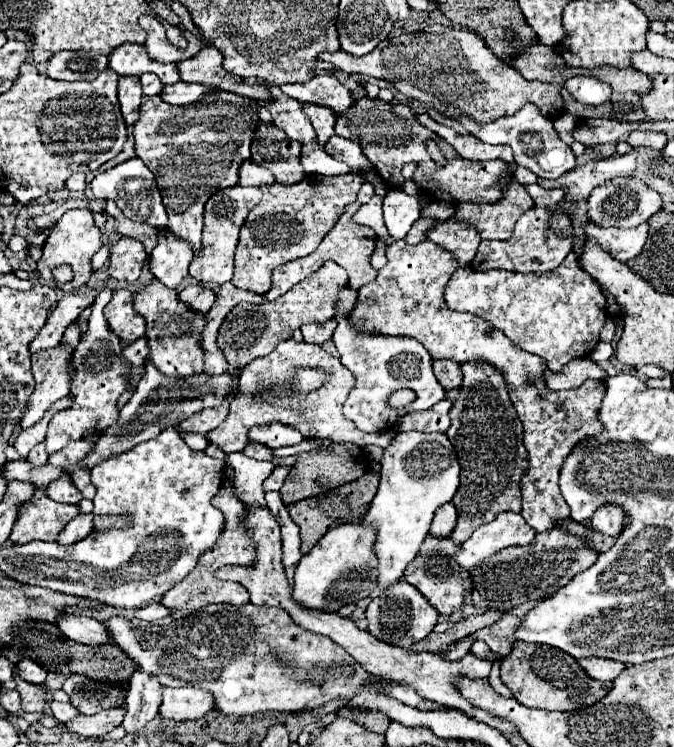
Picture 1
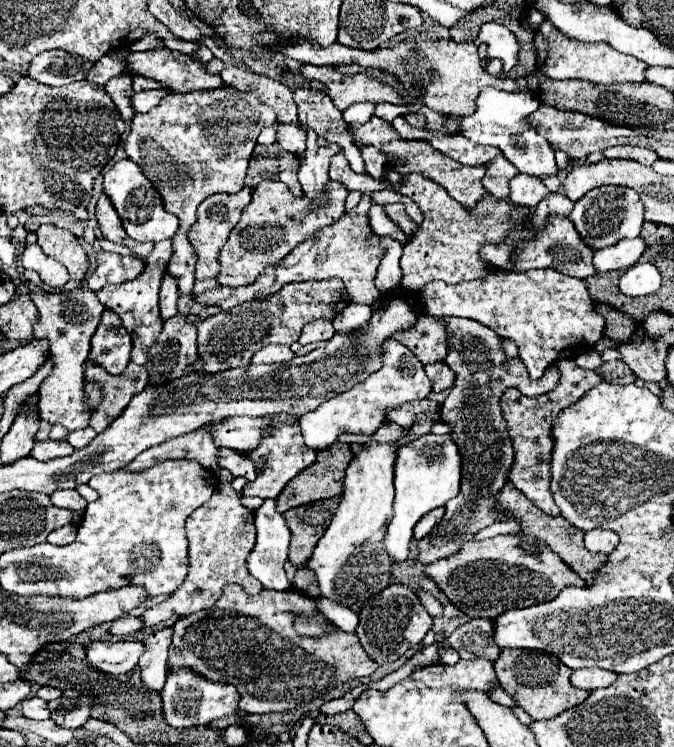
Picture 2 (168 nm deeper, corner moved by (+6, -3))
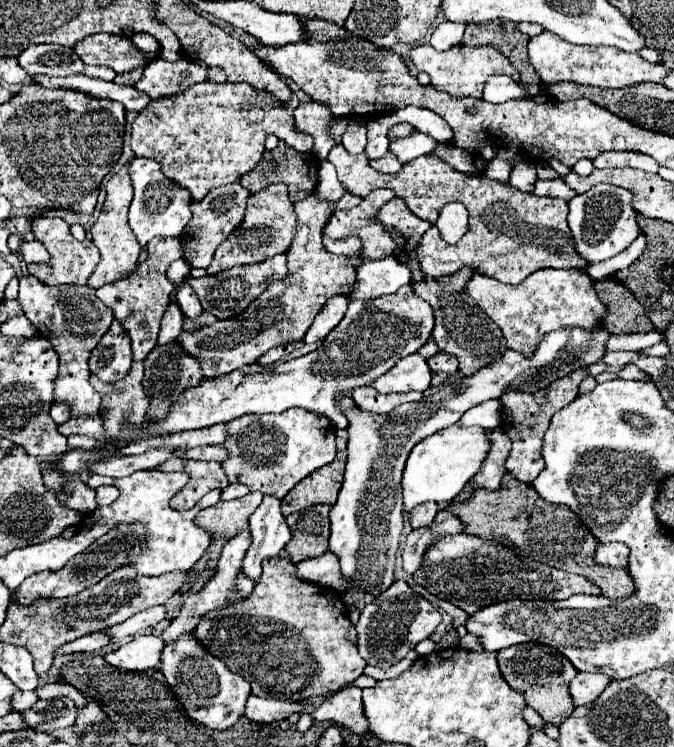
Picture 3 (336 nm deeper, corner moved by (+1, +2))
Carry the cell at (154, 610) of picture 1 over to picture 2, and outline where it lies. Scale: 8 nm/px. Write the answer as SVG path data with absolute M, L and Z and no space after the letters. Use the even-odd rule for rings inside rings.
M128 616L128 618L120 618L120 620L112 622L112 624L110 624L110 628L108 628L108 634L110 634L110 636L124 636L124 634L138 632L140 628L142 628L140 618Z

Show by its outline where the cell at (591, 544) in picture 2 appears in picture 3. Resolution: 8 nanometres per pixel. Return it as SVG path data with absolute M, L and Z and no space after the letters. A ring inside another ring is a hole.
M599 543L597 553L595 553L595 561L605 567L627 569L627 555L629 555L629 549L625 543L607 543L607 545Z

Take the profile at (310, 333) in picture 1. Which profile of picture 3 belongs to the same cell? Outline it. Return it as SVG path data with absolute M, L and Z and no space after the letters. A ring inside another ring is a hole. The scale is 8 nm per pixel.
M335 295L327 301L327 305L319 311L319 315L315 317L313 325L309 327L307 335L305 335L305 343L315 343L319 339L325 339L327 333L331 329L335 329L339 325L339 321L343 319L345 311L347 311L349 299L343 295Z

